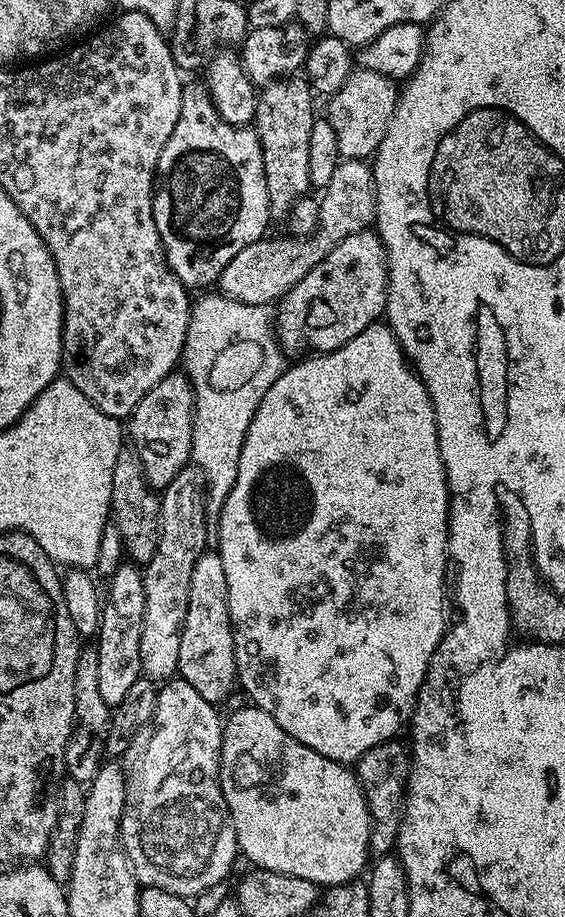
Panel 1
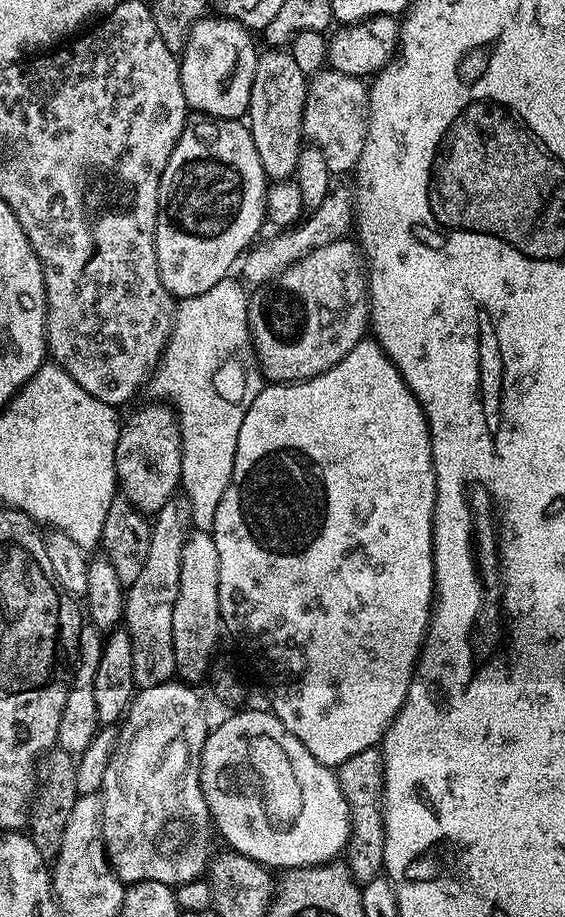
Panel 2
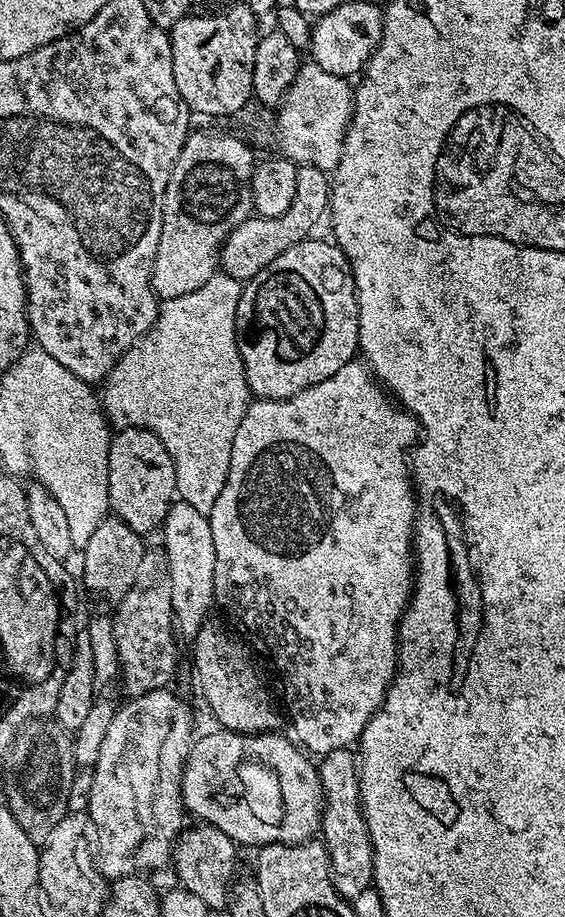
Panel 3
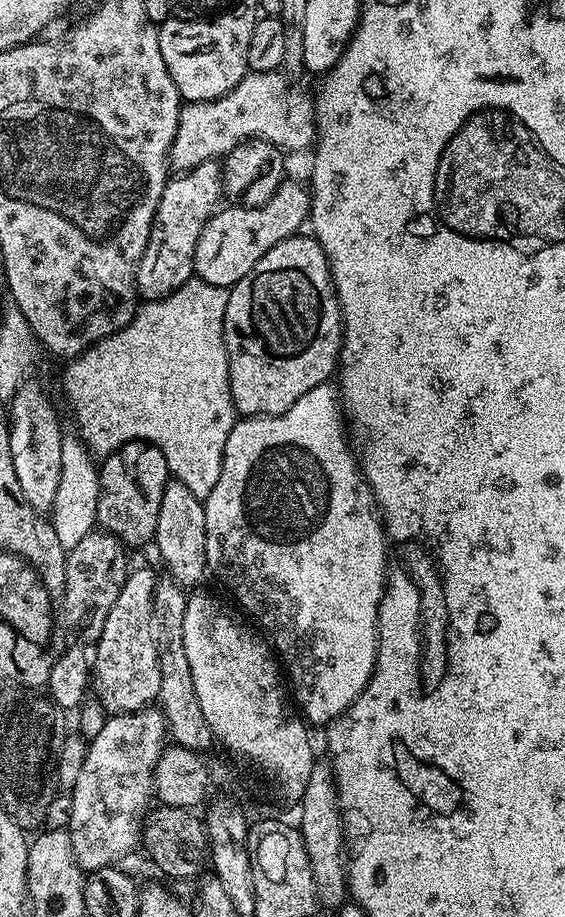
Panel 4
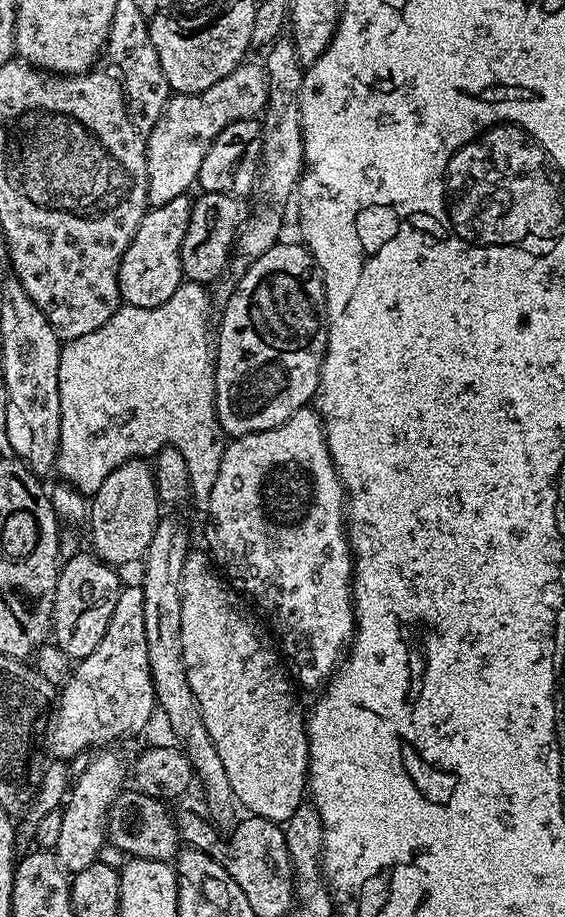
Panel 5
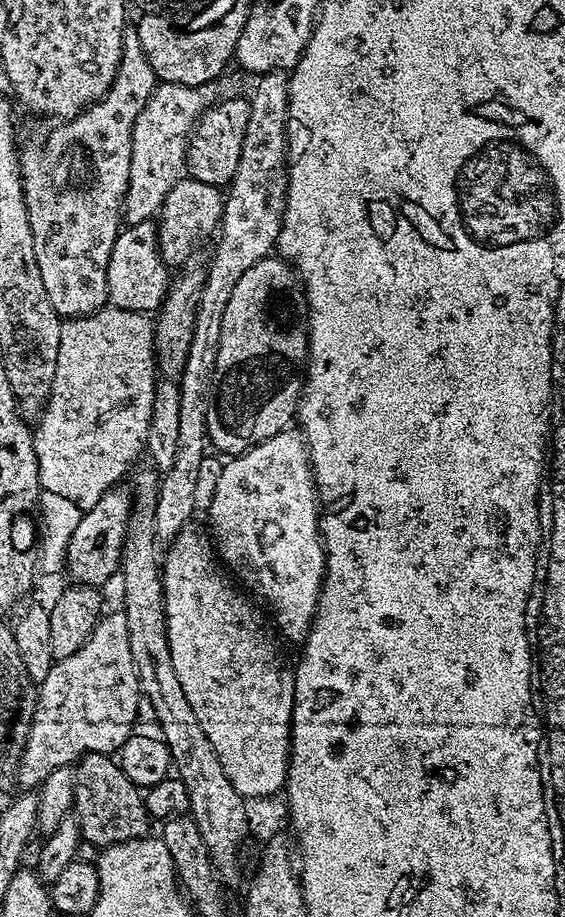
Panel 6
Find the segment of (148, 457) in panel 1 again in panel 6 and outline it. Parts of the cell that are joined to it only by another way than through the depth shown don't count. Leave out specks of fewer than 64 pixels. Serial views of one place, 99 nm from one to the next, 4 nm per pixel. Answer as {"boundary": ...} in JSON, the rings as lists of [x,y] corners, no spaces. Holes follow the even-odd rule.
{"boundary":[[[117,486],[81,515],[77,529],[68,547],[67,575],[72,575],[77,585],[103,589],[104,583],[120,570],[124,553],[124,539],[128,533],[128,517],[132,515],[133,499],[123,487]]]}

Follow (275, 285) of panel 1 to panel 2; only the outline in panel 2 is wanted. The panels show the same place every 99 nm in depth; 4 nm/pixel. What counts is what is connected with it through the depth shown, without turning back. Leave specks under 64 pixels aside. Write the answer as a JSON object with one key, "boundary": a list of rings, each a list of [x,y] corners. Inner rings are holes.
{"boundary":[[[335,187],[331,189],[326,198],[322,200],[322,204],[314,208],[305,217],[300,224],[295,225],[290,229],[283,229],[278,233],[275,233],[274,237],[268,239],[266,242],[263,240],[257,241],[252,248],[248,250],[241,259],[240,271],[242,270],[241,277],[245,283],[254,284],[253,287],[261,287],[271,283],[281,273],[285,271],[290,265],[296,261],[300,261],[301,258],[305,257],[306,254],[312,253],[316,249],[321,249],[322,246],[328,246],[332,242],[343,240],[347,237],[347,234],[351,231],[354,224],[354,196],[353,193],[348,189]]]}

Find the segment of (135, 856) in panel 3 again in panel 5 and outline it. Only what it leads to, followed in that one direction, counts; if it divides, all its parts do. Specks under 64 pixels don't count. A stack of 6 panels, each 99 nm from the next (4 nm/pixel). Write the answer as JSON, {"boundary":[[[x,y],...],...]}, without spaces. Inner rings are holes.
{"boundary":[[[104,750],[93,755],[84,774],[75,777],[62,808],[62,830],[54,849],[61,868],[77,873],[101,859],[100,851],[106,848],[108,811],[125,787],[124,776],[126,780],[126,764],[124,768],[112,750]]]}

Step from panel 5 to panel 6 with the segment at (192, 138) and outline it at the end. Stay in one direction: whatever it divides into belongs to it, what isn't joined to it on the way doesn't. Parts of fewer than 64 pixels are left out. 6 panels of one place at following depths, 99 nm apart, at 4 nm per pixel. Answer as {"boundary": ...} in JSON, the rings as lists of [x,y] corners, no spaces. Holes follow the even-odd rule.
{"boundary":[[[216,79],[199,84],[197,88],[181,84],[157,83],[146,106],[142,106],[142,114],[138,114],[138,118],[134,122],[130,178],[128,179],[128,189],[124,195],[124,211],[122,213],[123,219],[128,224],[152,220],[159,213],[166,194],[170,194],[170,190],[174,190],[174,186],[179,180],[185,179],[188,167],[188,138],[200,121],[201,114],[212,105],[212,98],[218,98],[218,86],[220,83]]]}

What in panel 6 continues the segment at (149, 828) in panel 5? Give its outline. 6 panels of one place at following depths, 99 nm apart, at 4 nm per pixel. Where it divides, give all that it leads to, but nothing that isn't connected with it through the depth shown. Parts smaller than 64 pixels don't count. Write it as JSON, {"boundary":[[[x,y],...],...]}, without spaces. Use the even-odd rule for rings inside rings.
{"boundary":[[[85,752],[74,769],[76,771],[76,785],[73,790],[72,807],[76,821],[80,823],[80,835],[85,845],[97,844],[97,849],[103,850],[112,844],[142,840],[149,835],[150,817],[144,805],[141,789],[137,788],[134,782],[130,782],[130,778],[126,778],[119,763],[111,755],[103,752]]]}

